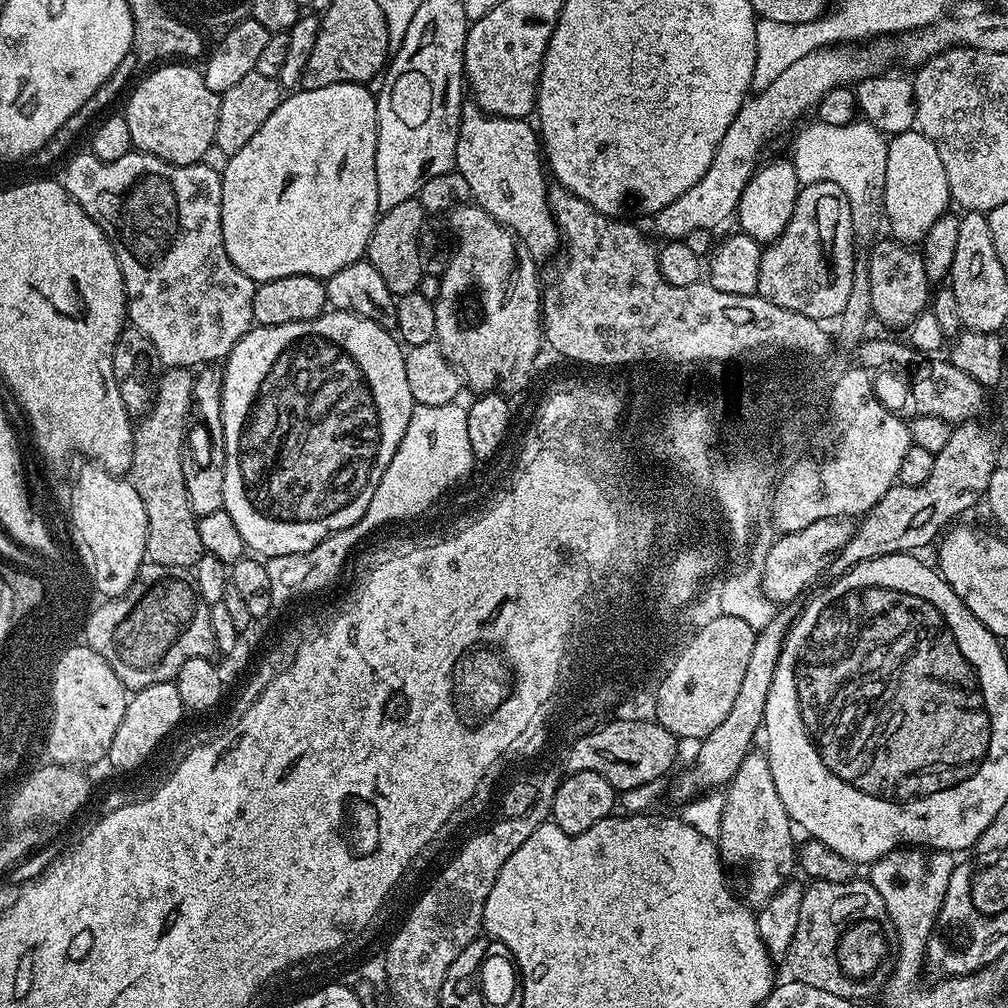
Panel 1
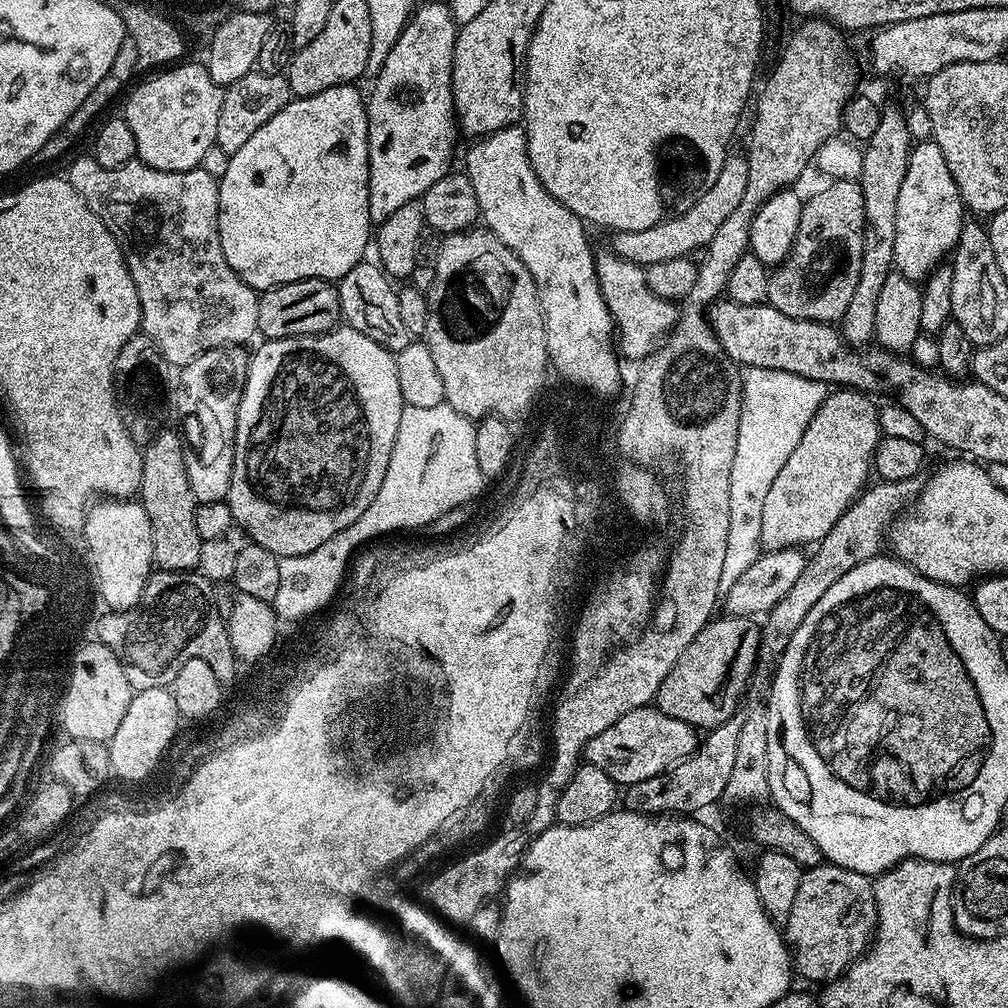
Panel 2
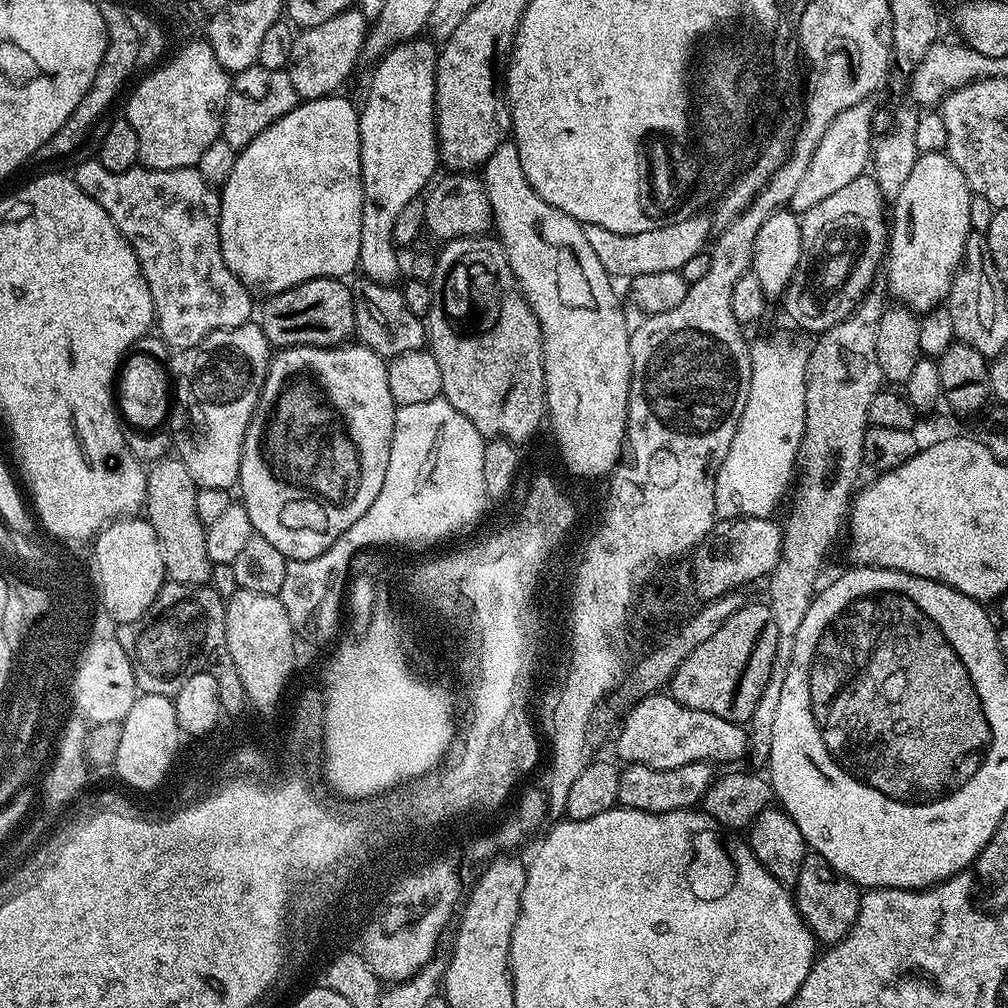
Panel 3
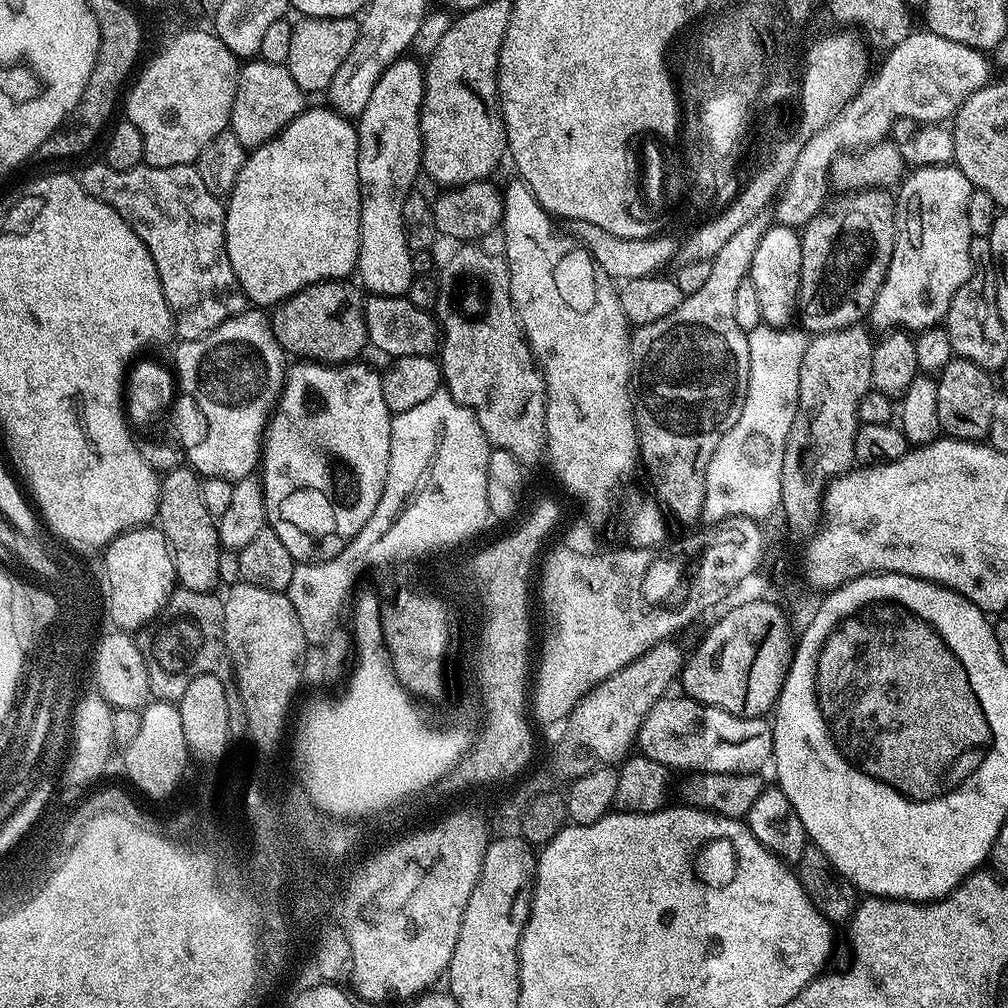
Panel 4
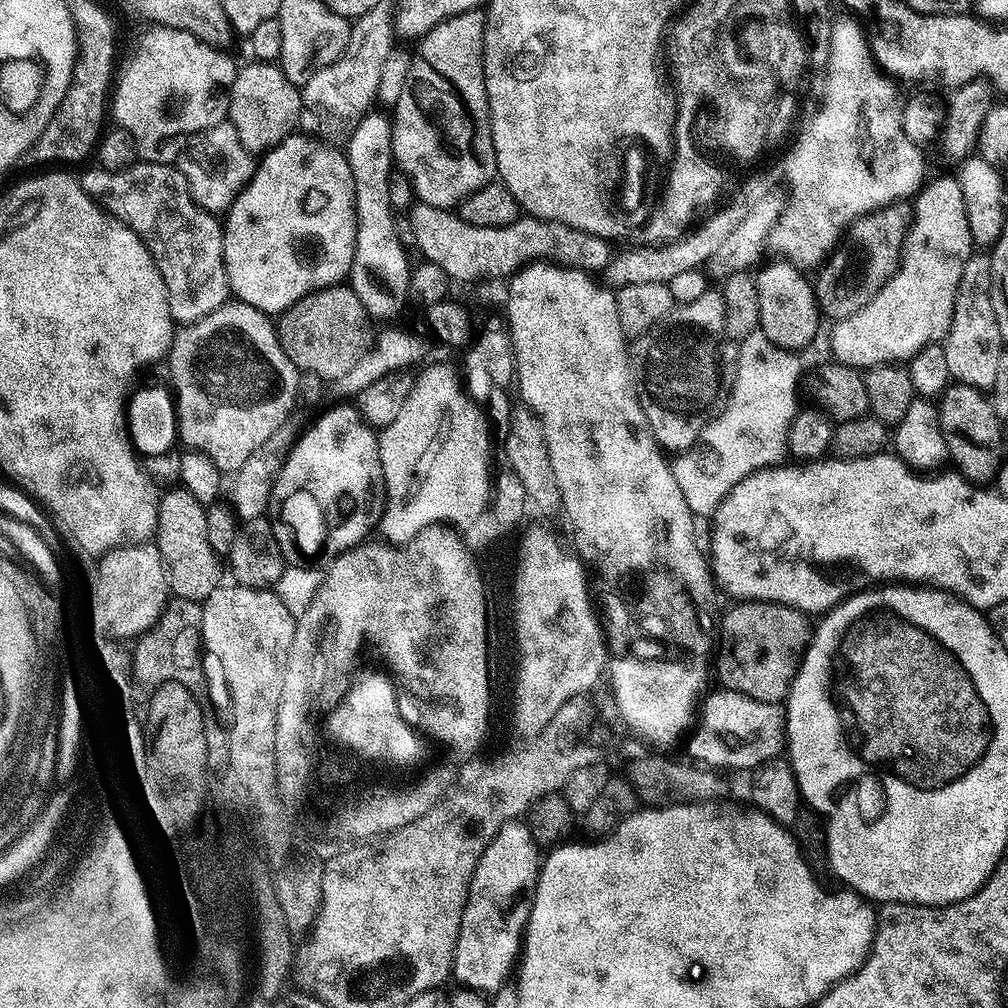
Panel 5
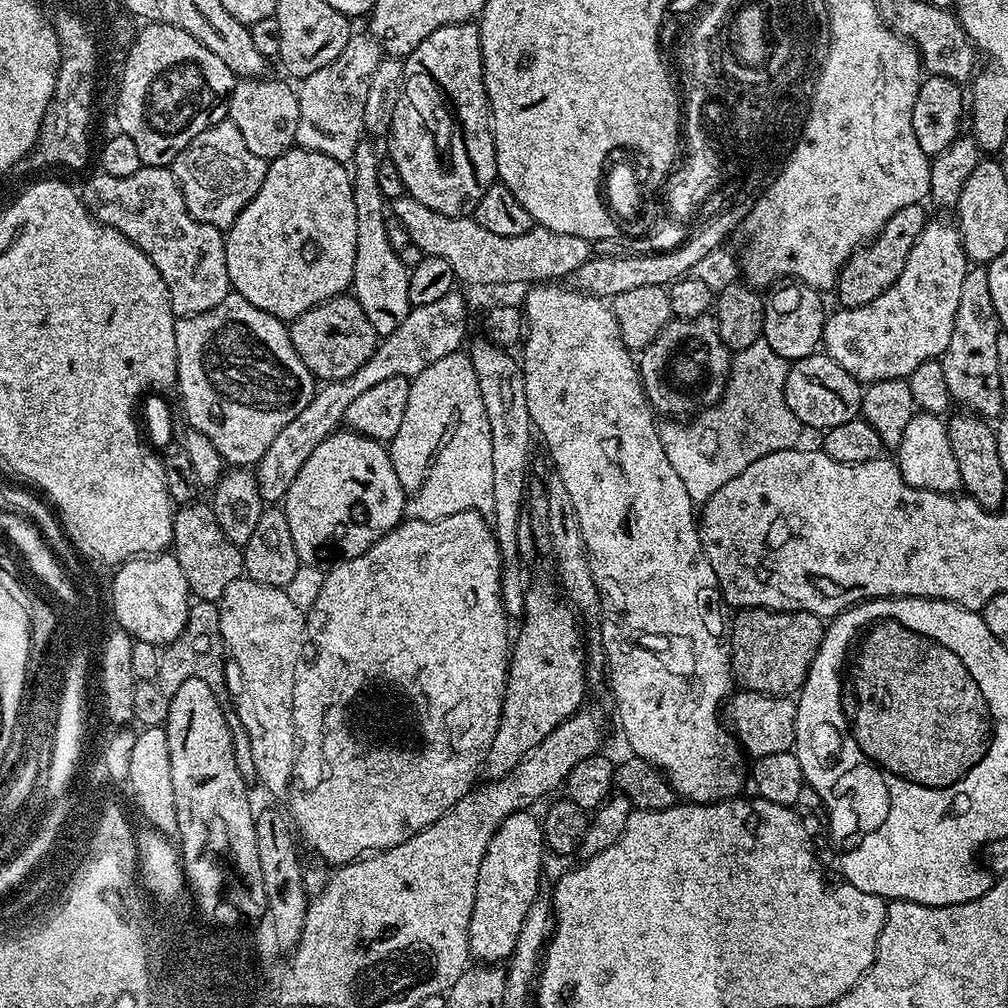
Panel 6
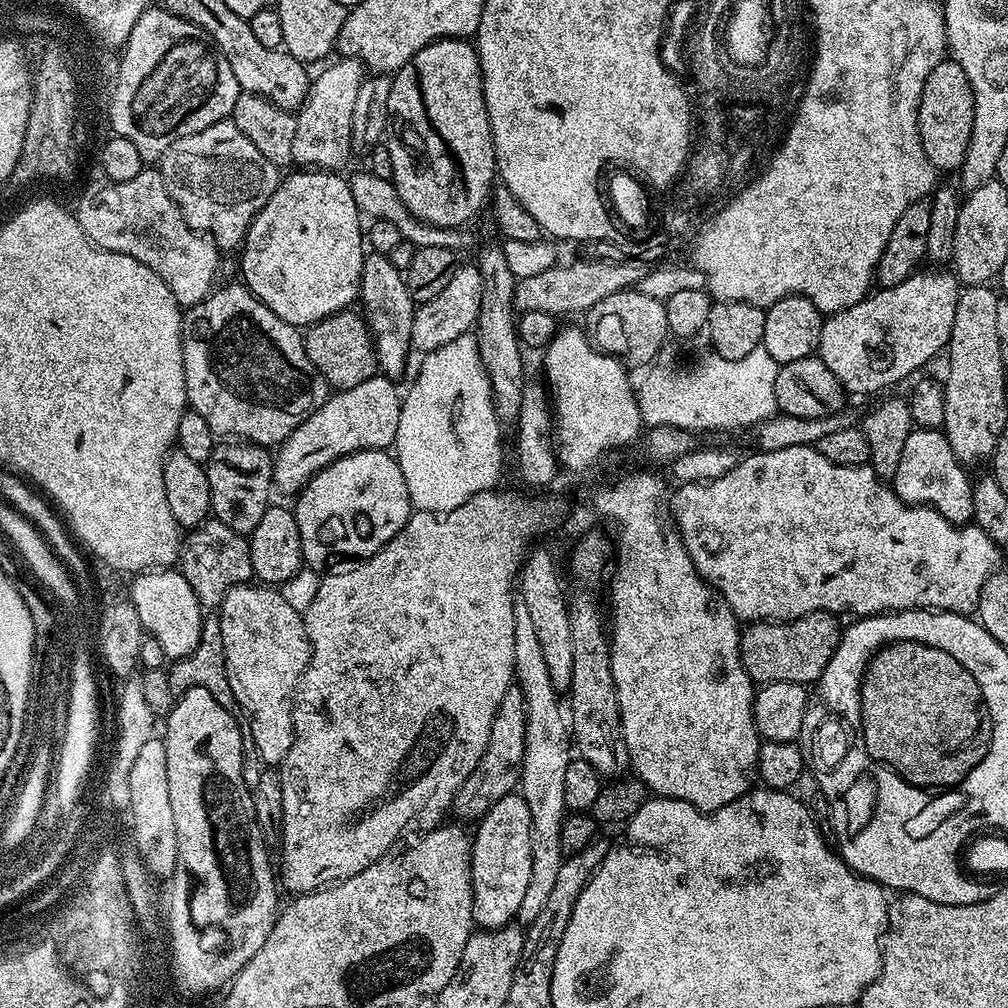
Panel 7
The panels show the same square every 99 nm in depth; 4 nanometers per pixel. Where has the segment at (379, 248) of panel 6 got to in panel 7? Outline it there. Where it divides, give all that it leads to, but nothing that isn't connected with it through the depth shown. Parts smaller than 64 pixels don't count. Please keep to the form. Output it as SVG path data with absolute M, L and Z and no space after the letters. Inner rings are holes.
M382 252L365 255L360 279L359 303L364 303L362 315L368 321L368 331L376 346L376 363L379 371L389 380L399 381L408 364L408 352L413 351L412 327L417 305L410 298L403 272Z

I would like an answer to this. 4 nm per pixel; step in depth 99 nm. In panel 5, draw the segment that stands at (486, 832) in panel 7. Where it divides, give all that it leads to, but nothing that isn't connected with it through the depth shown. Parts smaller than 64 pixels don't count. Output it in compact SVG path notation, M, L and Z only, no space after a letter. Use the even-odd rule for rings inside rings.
M511 820L486 846L482 858L472 875L468 887L468 901L462 914L462 922L456 939L456 953L452 959L452 976L465 989L479 994L496 994L505 987L508 975L513 975L522 956L524 930L528 926L532 899L536 897L536 883L540 877L542 849L536 843L527 823Z

